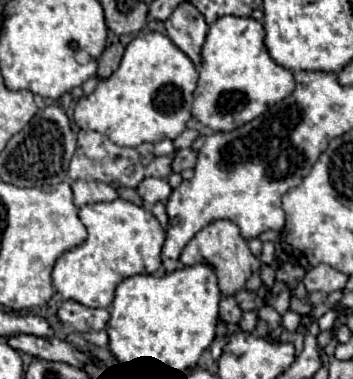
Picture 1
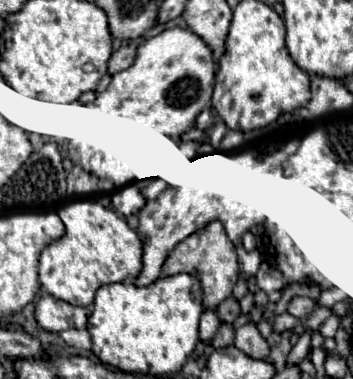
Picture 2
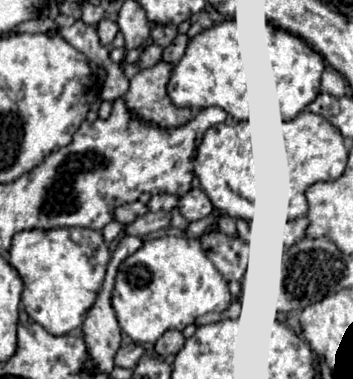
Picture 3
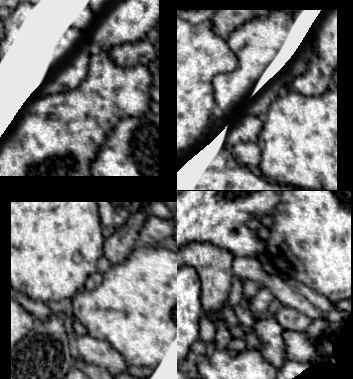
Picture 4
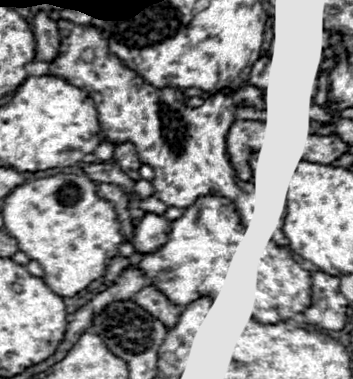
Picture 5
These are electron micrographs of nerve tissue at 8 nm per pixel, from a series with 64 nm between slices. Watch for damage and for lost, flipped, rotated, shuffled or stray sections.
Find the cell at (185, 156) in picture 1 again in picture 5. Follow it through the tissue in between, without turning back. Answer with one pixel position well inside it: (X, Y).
(127, 154)

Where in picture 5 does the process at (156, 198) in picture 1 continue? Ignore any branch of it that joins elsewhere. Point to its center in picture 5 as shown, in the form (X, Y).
(152, 231)

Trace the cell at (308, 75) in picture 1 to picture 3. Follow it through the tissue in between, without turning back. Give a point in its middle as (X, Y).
(107, 163)

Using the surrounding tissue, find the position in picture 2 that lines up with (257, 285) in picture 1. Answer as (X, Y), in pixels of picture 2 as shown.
(243, 291)

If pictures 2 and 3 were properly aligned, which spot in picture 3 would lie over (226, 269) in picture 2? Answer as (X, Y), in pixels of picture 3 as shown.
(135, 94)

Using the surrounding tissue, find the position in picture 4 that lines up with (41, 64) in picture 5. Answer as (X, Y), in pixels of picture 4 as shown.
(98, 51)

